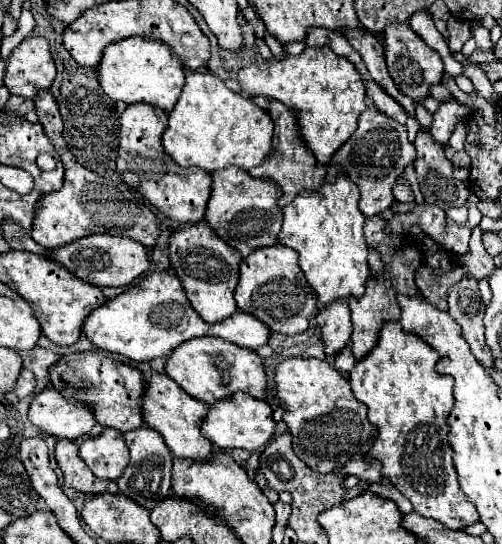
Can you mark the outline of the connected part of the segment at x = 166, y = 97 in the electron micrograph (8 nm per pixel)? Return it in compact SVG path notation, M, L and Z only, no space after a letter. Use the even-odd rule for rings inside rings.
M131 36L117 40L109 44L109 48L105 48L99 62L99 84L103 92L115 102L145 102L165 112L171 112L185 84L185 68L177 54L167 48L167 44L141 36Z

